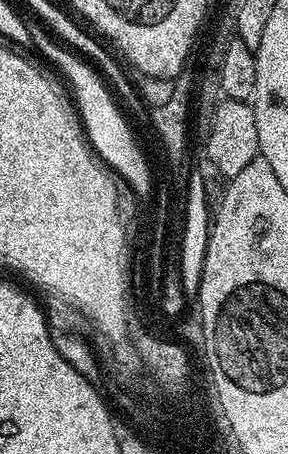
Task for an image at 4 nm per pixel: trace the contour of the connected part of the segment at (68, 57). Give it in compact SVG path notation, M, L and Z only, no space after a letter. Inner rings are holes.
M35 17L24 18L29 43L62 74L61 79L67 84L73 105L79 112L80 122L88 142L96 154L103 159L106 166L134 189L136 195L147 199L150 194L150 180L154 176L150 164L138 145L136 136L129 124L130 121L121 110L113 91L100 74L96 66L86 58L60 43L51 34L50 30Z

